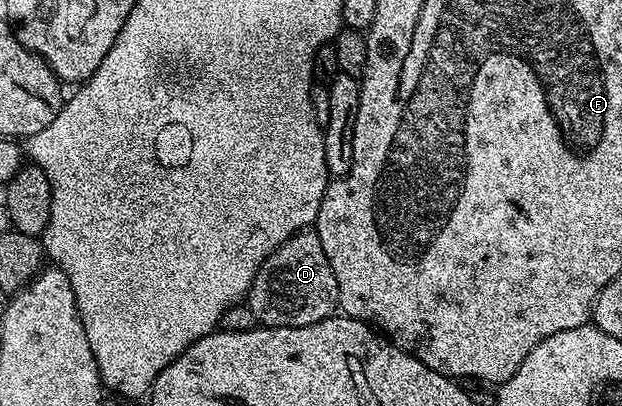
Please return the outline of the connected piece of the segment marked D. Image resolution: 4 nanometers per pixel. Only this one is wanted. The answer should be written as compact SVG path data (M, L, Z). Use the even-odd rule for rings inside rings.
M315 230L297 232L266 259L255 275L245 303L253 309L256 324L265 327L313 325L336 314L339 305L337 277L333 277L329 257L325 257Z

